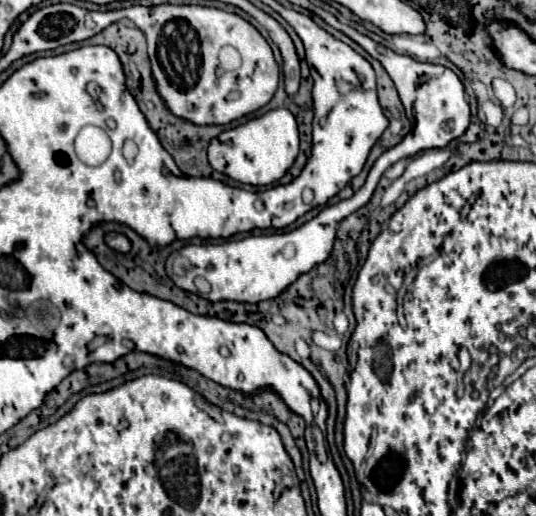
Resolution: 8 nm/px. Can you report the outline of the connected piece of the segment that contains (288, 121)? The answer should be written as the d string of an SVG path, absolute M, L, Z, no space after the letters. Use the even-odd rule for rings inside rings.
M285 107L271 109L253 121L247 121L235 129L223 131L207 148L208 161L219 173L247 185L265 187L277 183L287 169L295 163L299 153L299 129L293 113Z

